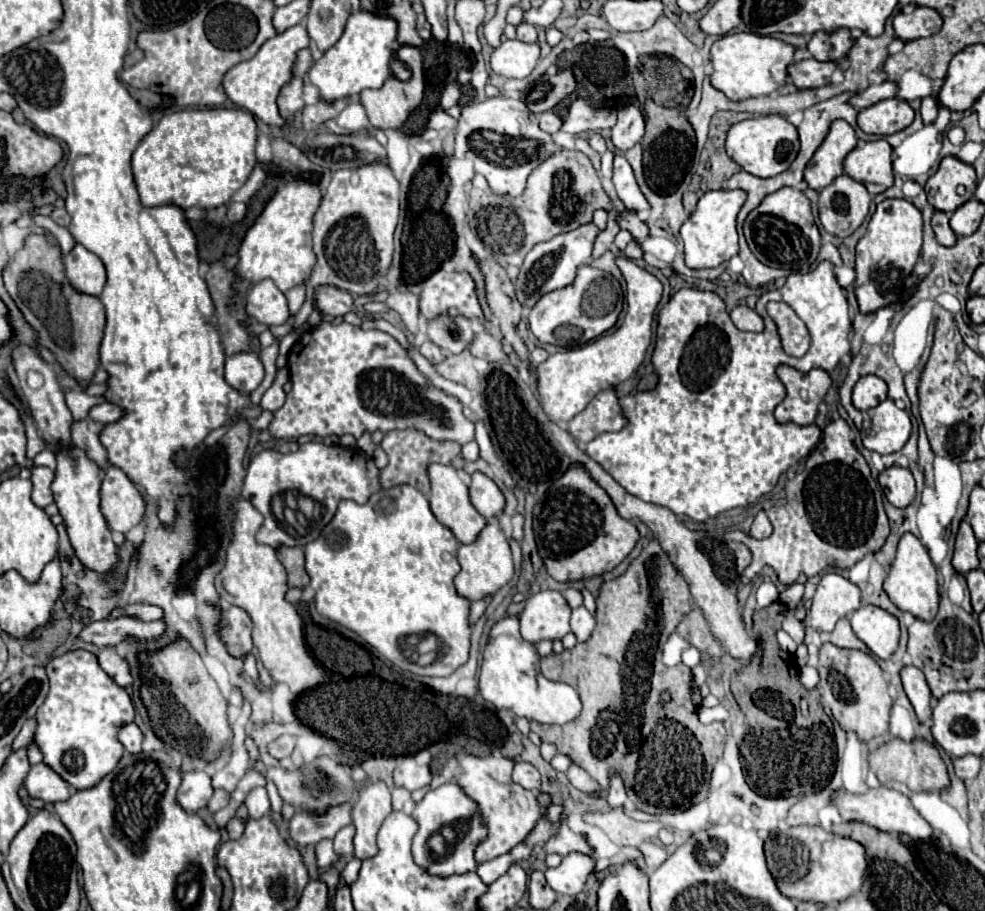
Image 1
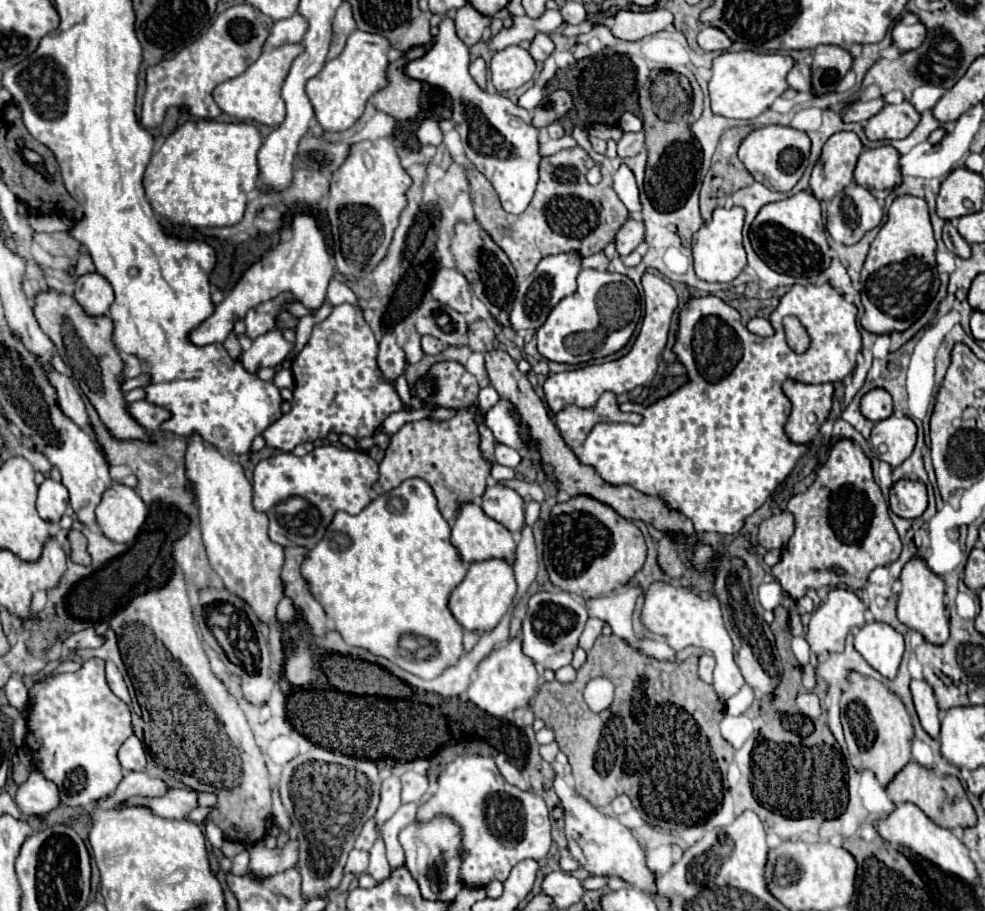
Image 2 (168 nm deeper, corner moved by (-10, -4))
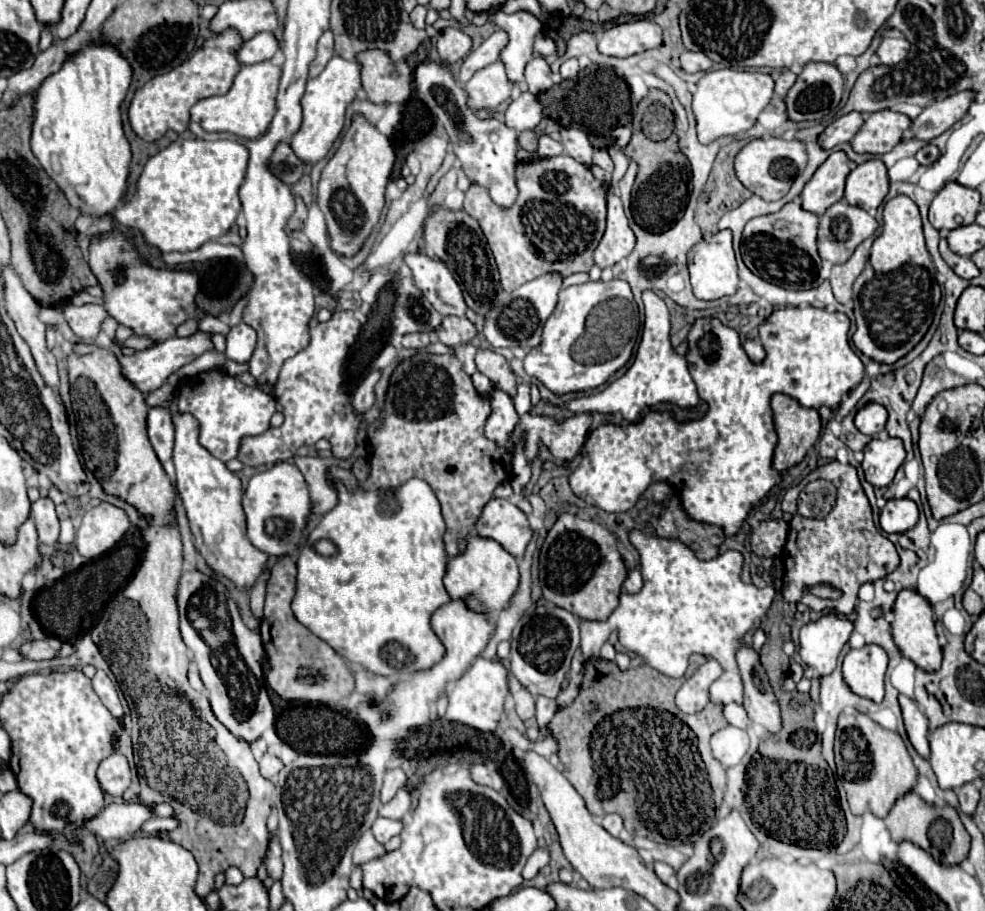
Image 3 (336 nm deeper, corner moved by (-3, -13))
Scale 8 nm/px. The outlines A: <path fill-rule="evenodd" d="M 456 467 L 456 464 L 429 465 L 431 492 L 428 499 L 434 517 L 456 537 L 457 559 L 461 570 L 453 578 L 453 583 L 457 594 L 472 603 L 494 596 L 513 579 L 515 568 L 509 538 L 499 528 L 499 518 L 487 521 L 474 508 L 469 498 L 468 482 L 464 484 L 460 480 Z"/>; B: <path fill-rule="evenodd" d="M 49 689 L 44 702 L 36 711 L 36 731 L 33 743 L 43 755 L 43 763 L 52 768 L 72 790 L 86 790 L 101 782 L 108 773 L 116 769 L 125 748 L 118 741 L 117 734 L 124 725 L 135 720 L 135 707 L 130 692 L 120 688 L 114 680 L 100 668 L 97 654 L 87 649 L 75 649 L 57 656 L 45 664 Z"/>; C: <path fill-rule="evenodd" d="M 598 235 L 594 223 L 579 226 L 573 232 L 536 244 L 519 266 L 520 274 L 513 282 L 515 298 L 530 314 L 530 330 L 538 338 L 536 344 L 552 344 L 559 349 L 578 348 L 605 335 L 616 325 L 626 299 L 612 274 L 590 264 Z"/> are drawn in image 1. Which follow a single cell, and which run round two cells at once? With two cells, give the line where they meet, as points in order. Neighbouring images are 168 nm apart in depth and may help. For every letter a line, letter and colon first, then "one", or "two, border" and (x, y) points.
A: two, border (487, 521), (475, 540), (470, 543), (458, 544)
B: one
C: two, border (589, 262), (581, 264), (576, 269), (574, 278), (570, 283), (548, 291), (527, 310)

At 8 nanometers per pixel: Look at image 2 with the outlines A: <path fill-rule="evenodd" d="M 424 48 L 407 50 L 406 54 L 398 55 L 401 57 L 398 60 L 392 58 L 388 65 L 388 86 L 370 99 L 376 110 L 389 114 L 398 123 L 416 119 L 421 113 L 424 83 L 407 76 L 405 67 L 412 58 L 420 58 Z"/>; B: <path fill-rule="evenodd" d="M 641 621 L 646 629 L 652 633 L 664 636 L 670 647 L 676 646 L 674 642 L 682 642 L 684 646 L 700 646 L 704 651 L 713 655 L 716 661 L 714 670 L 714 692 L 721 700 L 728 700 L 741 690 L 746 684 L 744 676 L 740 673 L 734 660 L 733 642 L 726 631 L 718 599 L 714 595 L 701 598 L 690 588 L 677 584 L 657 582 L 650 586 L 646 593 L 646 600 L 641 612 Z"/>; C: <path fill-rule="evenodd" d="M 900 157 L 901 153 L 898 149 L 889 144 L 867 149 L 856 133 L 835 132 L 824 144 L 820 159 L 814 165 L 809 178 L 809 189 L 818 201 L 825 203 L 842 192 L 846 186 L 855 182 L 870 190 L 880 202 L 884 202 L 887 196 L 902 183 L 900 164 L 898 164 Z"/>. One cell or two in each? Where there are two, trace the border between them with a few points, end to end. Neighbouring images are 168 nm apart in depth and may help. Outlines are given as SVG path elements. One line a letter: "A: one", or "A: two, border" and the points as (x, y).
A: one
B: one
C: two, border (865, 147), (859, 154), (853, 170), (852, 176), (854, 181)

